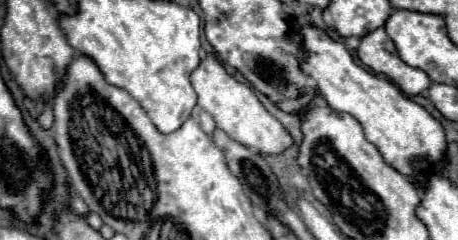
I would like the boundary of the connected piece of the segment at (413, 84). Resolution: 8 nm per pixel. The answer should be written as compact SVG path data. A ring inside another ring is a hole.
M377 28L375 32L363 36L361 46L357 48L357 56L375 74L387 76L409 96L423 94L431 84L429 76L423 70L413 68L399 58L397 48L393 40L387 36L385 28Z

